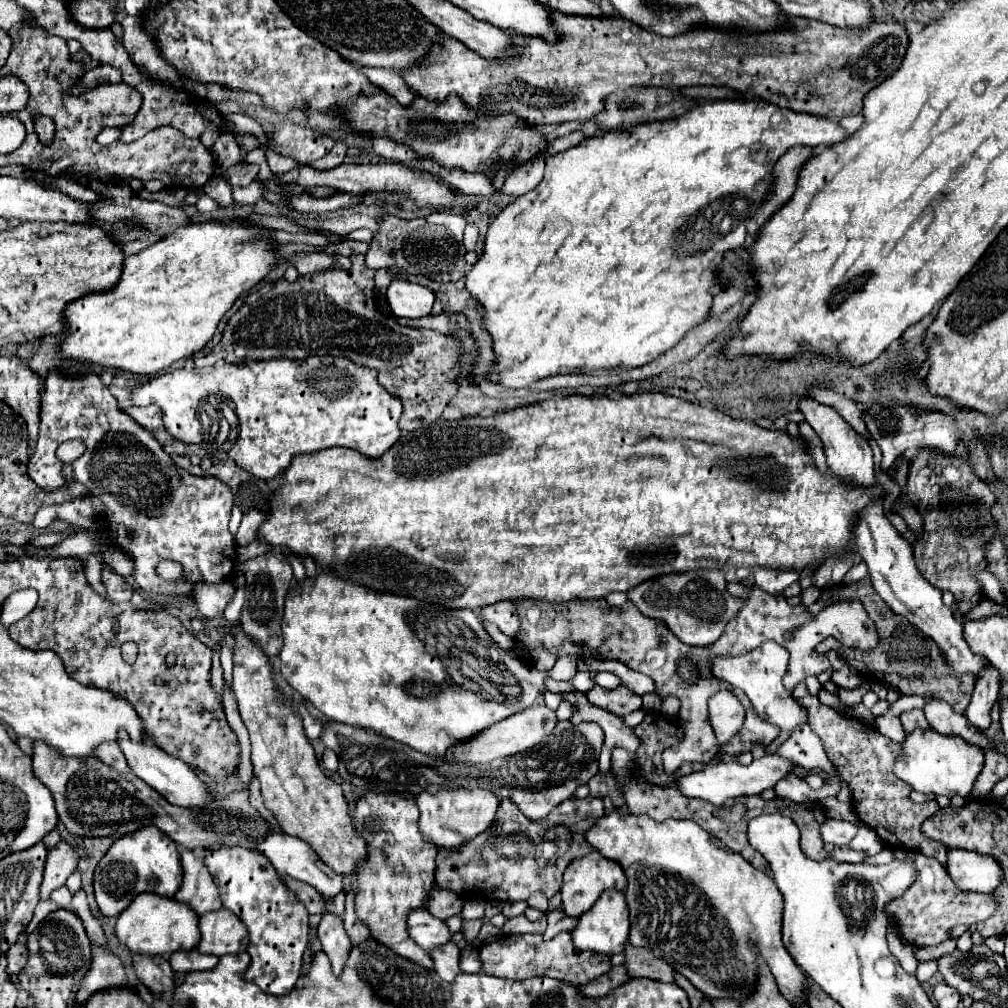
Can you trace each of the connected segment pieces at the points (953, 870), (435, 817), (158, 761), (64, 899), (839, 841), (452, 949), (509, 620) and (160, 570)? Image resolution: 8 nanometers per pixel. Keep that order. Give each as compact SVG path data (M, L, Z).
M948 847L948 873L962 891L992 893L1002 879L1000 865L988 855Z
M450 789L438 793L418 793L416 803L420 809L420 831L426 839L434 841L438 847L458 847L460 841L474 839L478 833L486 831L496 815L498 799L492 791L486 789Z
M120 729L118 731L118 747L122 749L132 773L138 775L142 781L146 781L152 789L160 791L160 795L164 795L164 799L168 799L170 803L178 803L180 807L204 807L204 803L212 801L210 793L206 791L204 783L198 779L196 771L192 767L184 765L180 759L164 753L154 743L150 743L150 741L148 743L134 743L128 739L128 733Z
M64 885L64 887L60 887L60 889L56 889L56 891L52 891L50 899L52 899L52 901L56 901L56 903L58 903L58 907L70 909L72 895L70 895L70 891L68 891L68 887L66 887L66 885Z
M828 819L822 827L822 839L824 843L836 845L836 847L846 847L854 835L858 831L856 823L848 823L848 821L836 821L836 819Z
M444 943L442 947L430 951L430 957L434 961L434 971L444 979L452 981L460 969L458 969L458 959L460 959L460 949L454 943Z
M496 603L492 607L480 609L482 621L494 623L504 635L516 637L520 633L520 619L516 613L516 603Z
M166 559L166 561L160 561L160 563L156 565L156 573L158 573L164 581L178 581L178 579L182 579L182 565L176 563L176 561Z

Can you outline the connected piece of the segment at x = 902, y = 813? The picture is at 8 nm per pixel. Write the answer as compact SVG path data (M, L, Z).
M798 683L792 695L806 709L810 729L822 739L828 759L838 769L842 781L848 783L854 801L852 805L860 821L870 825L878 833L878 837L888 845L906 847L930 855L930 839L920 833L920 825L928 817L932 817L939 806L935 799L923 804L913 803L910 800L912 789L906 783L900 783L900 779L892 775L892 763L900 753L900 745L880 735L874 727L842 715L834 707L822 705L816 695L808 693L804 683Z

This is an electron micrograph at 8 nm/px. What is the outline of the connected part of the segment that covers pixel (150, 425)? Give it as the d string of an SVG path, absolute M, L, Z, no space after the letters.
M148 405L148 407L128 407L124 409L124 413L128 413L132 419L136 419L138 425L142 425L144 429L148 429L150 433L156 431L158 427L162 427L162 417L160 417L160 409L156 405Z

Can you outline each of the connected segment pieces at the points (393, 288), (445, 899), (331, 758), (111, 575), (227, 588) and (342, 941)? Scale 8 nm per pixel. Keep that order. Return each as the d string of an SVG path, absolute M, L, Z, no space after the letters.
M392 281L386 299L392 313L396 317L406 317L406 319L418 319L430 315L434 305L432 289L410 281Z
M432 887L432 891L428 893L428 899L424 903L424 909L430 911L438 919L446 919L452 915L460 915L462 903L464 903L464 899L460 899L454 891Z
M326 749L324 755L322 755L322 767L328 771L328 773L336 773L338 769L338 757L332 749Z
M102 563L102 581L106 585L108 597L116 603L120 601L130 601L134 595L134 587L130 585L130 581L126 581L122 575L118 575L112 567L108 567L106 563Z
M230 581L222 583L194 583L190 599L194 607L206 617L206 619L218 619L224 613L226 603L234 595L234 585Z
M324 913L322 921L318 925L318 939L322 943L322 951L330 957L332 969L336 971L336 975L340 975L340 969L344 967L346 955L352 945L344 931L342 917L338 917L334 913Z

